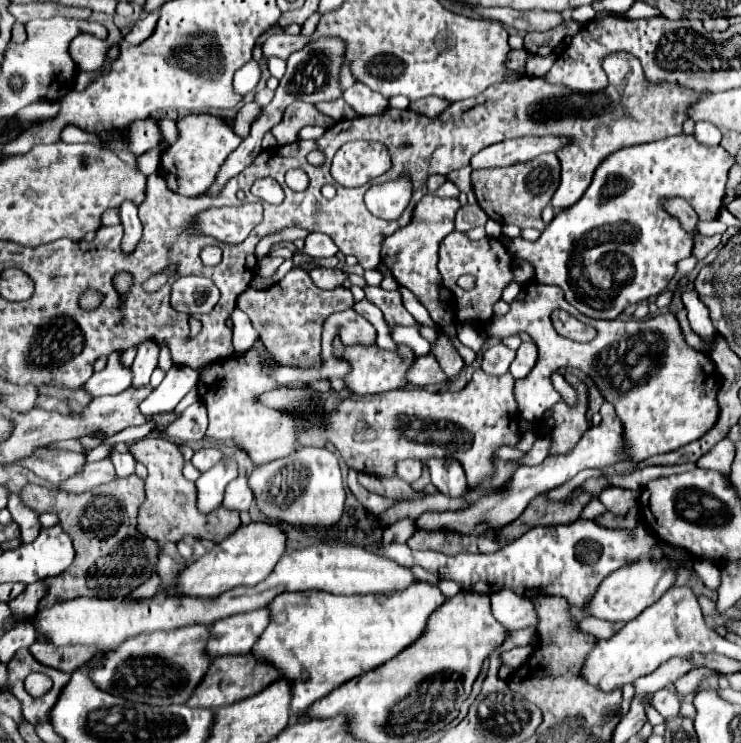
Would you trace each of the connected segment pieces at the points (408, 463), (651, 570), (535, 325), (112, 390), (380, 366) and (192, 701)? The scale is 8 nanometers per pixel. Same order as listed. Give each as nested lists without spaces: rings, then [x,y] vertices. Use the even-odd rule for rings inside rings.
[[[404,459],[396,467],[396,475],[406,483],[414,483],[422,475],[422,463],[418,463],[414,459]]]
[[[640,559],[634,565],[626,565],[616,569],[612,575],[608,575],[600,587],[596,589],[594,597],[582,607],[582,611],[590,617],[604,619],[604,621],[622,621],[628,623],[636,615],[640,615],[650,603],[658,601],[666,589],[674,585],[676,579],[676,569],[672,569],[672,563],[668,561],[650,561],[650,559]]]
[[[528,283],[522,287],[518,297],[510,303],[510,311],[504,317],[494,317],[490,321],[486,333],[488,333],[488,337],[500,341],[500,339],[512,337],[522,331],[526,331],[534,339],[538,353],[540,353],[534,371],[530,371],[524,379],[518,379],[514,385],[514,397],[518,403],[520,417],[526,421],[538,421],[545,411],[560,401],[561,396],[553,388],[549,377],[552,371],[562,369],[562,367],[572,367],[572,369],[578,369],[584,375],[588,375],[594,381],[594,385],[598,387],[604,401],[614,405],[616,417],[622,423],[622,439],[626,443],[624,445],[626,461],[638,463],[638,461],[648,459],[652,455],[674,451],[674,449],[706,435],[718,421],[718,411],[720,411],[718,389],[722,387],[722,375],[720,375],[718,367],[714,365],[714,361],[706,353],[688,347],[682,327],[680,327],[674,313],[664,313],[664,315],[656,315],[656,317],[640,319],[640,321],[590,319],[564,299],[560,287],[542,285],[542,283]],[[556,309],[564,309],[564,311],[572,313],[574,317],[578,317],[580,321],[596,327],[598,329],[596,339],[590,343],[576,343],[576,341],[570,341],[570,339],[558,335],[552,325],[552,319],[550,319],[552,311],[556,311]]]
[[[114,353],[108,357],[108,365],[104,371],[100,373],[94,373],[84,389],[90,397],[96,397],[96,395],[116,395],[116,393],[122,393],[124,389],[130,387],[130,369],[122,367],[120,365],[120,353]]]
[[[334,339],[334,351],[336,351],[336,355],[348,359],[352,365],[352,373],[344,381],[348,383],[348,387],[354,393],[382,393],[382,391],[392,391],[392,389],[406,385],[404,375],[406,375],[406,369],[414,361],[412,351],[404,345],[400,345],[398,351],[386,351],[386,349],[380,349],[378,345],[374,345],[374,347],[342,347],[342,343],[338,343],[338,339]]]
[[[250,653],[248,655],[224,655],[212,661],[206,675],[202,677],[198,687],[186,701],[186,705],[200,707],[200,709],[218,709],[224,705],[232,705],[236,701],[242,701],[260,693],[264,687],[274,683],[276,677],[278,677],[278,671],[274,671],[272,667],[266,667],[266,663],[254,663],[254,659],[250,659]]]

